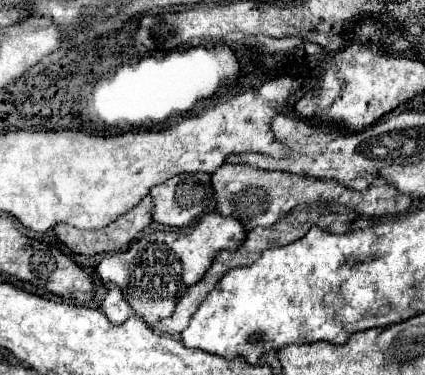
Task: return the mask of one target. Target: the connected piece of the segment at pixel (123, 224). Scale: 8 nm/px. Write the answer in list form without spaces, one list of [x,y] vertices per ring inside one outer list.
[[[145,196],[133,210],[119,216],[99,230],[77,230],[69,224],[57,224],[53,230],[57,238],[67,244],[75,254],[99,254],[113,252],[127,246],[137,234],[151,222],[151,196]]]

